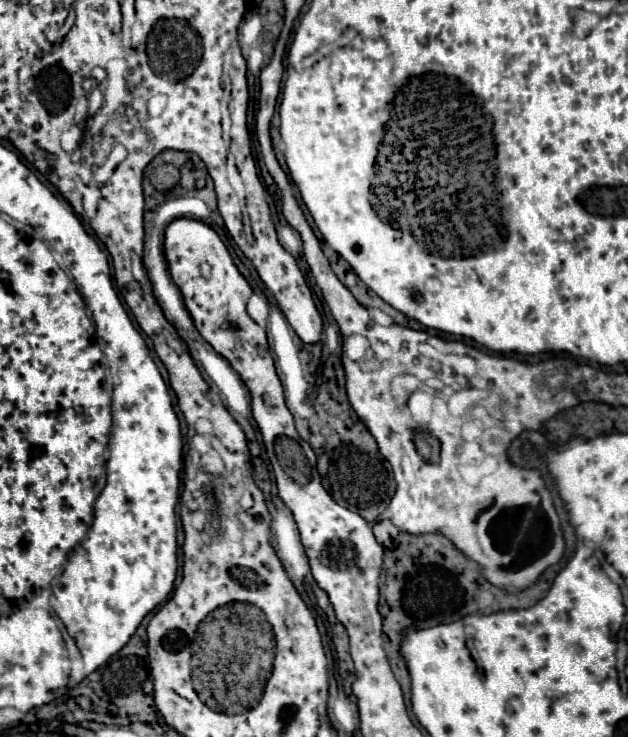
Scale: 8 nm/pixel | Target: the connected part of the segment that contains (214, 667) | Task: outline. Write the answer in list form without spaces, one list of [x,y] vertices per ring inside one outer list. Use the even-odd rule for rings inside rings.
[[[229,603],[211,611],[191,643],[191,677],[199,699],[219,713],[243,713],[261,699],[261,685],[269,679],[275,657],[275,635],[265,613],[249,603]]]

